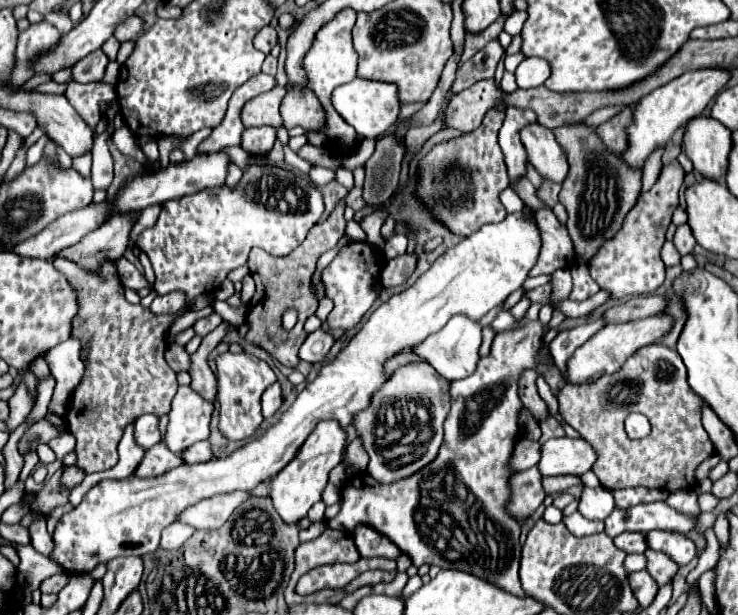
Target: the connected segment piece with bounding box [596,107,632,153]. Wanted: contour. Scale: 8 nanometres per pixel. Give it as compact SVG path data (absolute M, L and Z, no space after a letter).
M626 107L618 115L614 115L612 119L608 119L606 123L596 127L596 135L614 153L620 153L622 149L626 149L626 131L624 131L624 127L630 123L630 117L632 117L632 111L630 111L630 107Z

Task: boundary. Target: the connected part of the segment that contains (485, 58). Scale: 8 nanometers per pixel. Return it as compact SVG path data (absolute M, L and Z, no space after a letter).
M498 39L488 41L470 61L466 61L458 67L456 79L452 83L454 93L460 93L462 89L468 89L470 85L474 85L480 79L494 77L496 63L500 61L502 55L504 55L504 49L502 49L500 41Z

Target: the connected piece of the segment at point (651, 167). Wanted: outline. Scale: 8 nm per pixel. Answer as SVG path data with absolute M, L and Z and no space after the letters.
M662 147L656 149L656 155L652 159L648 159L648 163L644 165L644 169L642 169L642 191L640 191L640 194L646 193L656 183L658 173L662 169L662 151L664 151Z

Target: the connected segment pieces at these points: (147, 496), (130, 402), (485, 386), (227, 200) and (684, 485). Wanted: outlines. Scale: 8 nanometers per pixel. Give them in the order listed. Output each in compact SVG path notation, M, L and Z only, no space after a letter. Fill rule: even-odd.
M528 207L528 217L522 215L524 209L508 213L500 223L480 227L474 235L440 255L412 287L384 301L348 347L322 367L320 375L304 387L294 405L260 439L246 443L224 459L210 459L196 465L184 463L160 477L140 479L132 475L122 481L106 479L94 485L84 495L82 503L62 515L56 525L52 559L64 565L68 573L86 573L98 563L106 563L120 555L142 557L154 553L162 529L174 523L176 515L186 505L236 489L250 491L264 479L274 477L298 453L318 421L336 419L342 427L348 427L352 415L366 409L372 393L386 381L382 363L388 357L394 357L400 349L414 347L430 333L440 331L456 313L464 313L476 321L482 319L526 281L528 271L536 265L536 257L540 255L540 229L532 207Z
M54 257L50 263L58 273L64 273L72 289L76 289L80 309L72 321L70 337L80 339L82 351L86 351L82 357L86 365L84 377L64 405L66 429L76 437L76 465L86 473L106 471L118 463L116 447L130 423L144 413L156 417L168 415L178 383L176 373L164 361L164 351L168 347L166 333L172 323L190 309L184 307L180 313L154 315L142 305L128 303L124 297L124 285L120 283L112 261L100 265L100 269L104 269L100 277L96 277L96 273L84 273L80 265L64 261L64 257Z
M526 325L510 333L498 333L490 355L478 361L478 369L470 377L452 381L450 385L452 409L444 423L444 443L436 459L430 461L428 467L422 467L416 475L388 485L374 481L368 473L356 473L346 483L342 491L340 513L328 521L328 527L352 533L356 525L368 525L384 537L392 539L394 545L404 555L408 555L416 567L428 563L442 569L468 571L498 585L500 589L506 589L512 595L524 597L526 593L522 591L518 579L520 523L504 509L510 495L508 479L512 475L508 469L508 457L518 437L518 411L522 409L516 385L518 377L524 369L534 367L536 359L542 357L546 349L546 345L542 349L542 325Z
M246 165L242 179L234 189L224 185L224 189L202 189L200 193L166 201L156 225L138 237L138 247L148 255L152 263L152 269L156 273L154 289L158 295L184 291L188 301L192 301L198 295L214 291L230 271L246 265L248 253L254 245L262 247L270 255L292 253L306 239L310 227L320 221L322 211L322 195L306 175L298 173L296 177L296 171L286 171L272 165Z
M652 343L652 345L648 345L648 347L642 347L640 351L636 351L636 353L624 363L624 367L622 367L620 371L616 371L616 373L612 373L612 375L602 375L600 379L596 379L596 381L592 381L592 383L588 383L588 385L570 385L570 383L566 383L566 385L562 387L562 391L558 393L560 415L564 417L564 421L568 421L568 425L572 425L572 427L596 449L598 459L596 459L596 463L592 465L592 471L596 473L596 477L600 479L600 483L602 483L606 489L622 489L622 487L640 487L640 485L642 485L642 487L652 487L652 489L668 489L668 493L678 491L678 489L694 489L694 487L698 485L698 481L696 481L696 467L698 467L706 457L714 455L714 443L710 441L710 437L708 437L708 433L706 433L706 429L704 429L701 421L703 402L700 397L696 397L696 393L692 393L692 389L690 389L690 385L688 385L688 381L686 381L686 369L684 369L682 357L680 357L676 351L672 351L672 349L668 349L666 345L662 345L662 343ZM632 409L634 409L636 413L646 415L646 417L650 419L650 423L652 423L652 433L650 433L648 437L644 437L644 439L634 439L634 441L630 441L630 437L628 437L626 431L624 431L624 419L626 419L626 415L628 415Z

